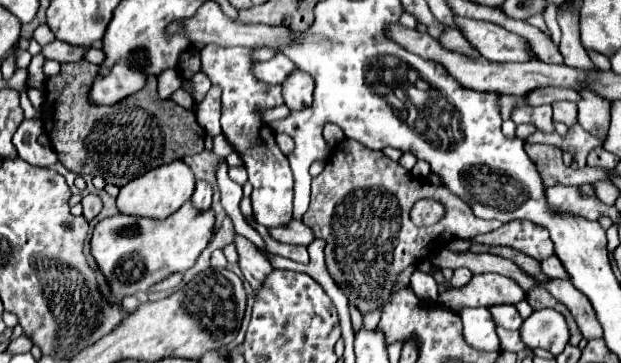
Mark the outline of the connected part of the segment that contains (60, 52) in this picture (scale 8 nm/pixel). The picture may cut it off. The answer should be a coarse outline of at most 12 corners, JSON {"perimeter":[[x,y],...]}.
{"perimeter":[[61,40],[43,46],[45,58],[79,62],[89,46],[71,46]]}

